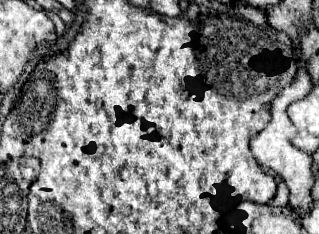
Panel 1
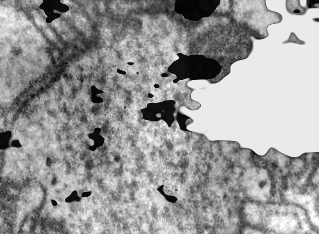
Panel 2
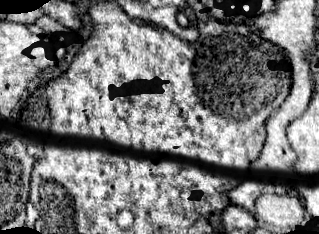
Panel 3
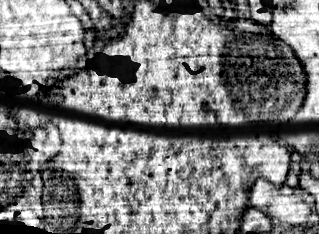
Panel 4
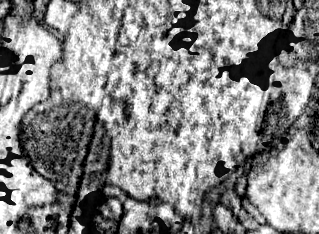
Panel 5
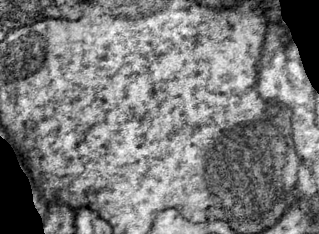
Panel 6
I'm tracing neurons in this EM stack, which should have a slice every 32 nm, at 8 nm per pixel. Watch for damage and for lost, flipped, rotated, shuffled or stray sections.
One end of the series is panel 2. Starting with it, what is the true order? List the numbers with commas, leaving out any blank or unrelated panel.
2, 4, 5, 3, 1, 6

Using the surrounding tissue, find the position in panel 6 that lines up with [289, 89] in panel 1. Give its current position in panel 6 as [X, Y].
[230, 229]

